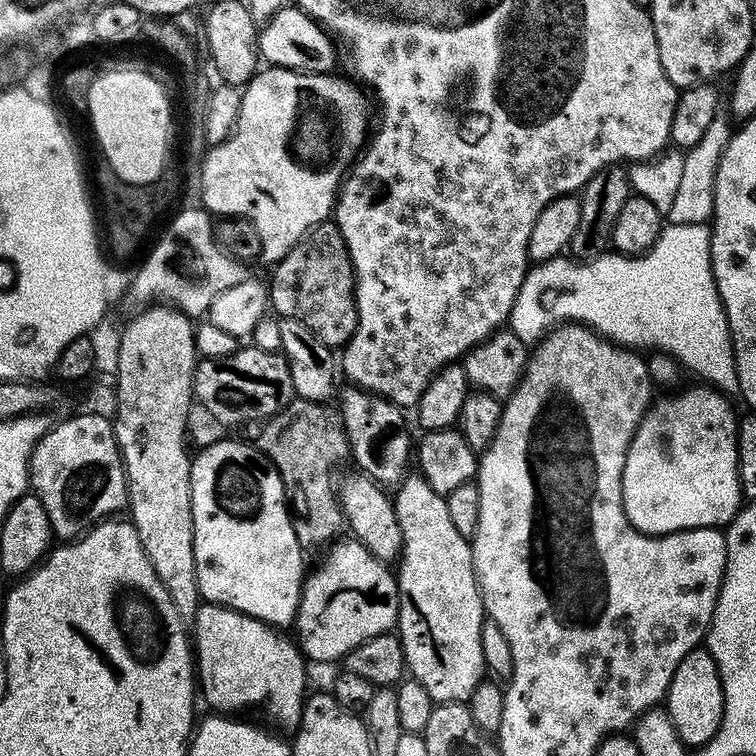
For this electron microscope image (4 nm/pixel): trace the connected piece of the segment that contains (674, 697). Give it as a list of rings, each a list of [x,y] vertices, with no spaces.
[[[707,647],[690,650],[690,654],[686,654],[682,662],[678,662],[678,670],[674,670],[674,678],[668,687],[666,711],[674,722],[678,738],[682,738],[682,742],[689,749],[695,750],[702,744],[708,744],[710,738],[714,738],[724,713],[724,691],[718,666]]]

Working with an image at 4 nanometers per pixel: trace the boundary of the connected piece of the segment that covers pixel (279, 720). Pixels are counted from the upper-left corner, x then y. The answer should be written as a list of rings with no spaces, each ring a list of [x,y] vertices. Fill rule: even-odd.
[[[201,603],[192,621],[192,644],[200,692],[213,711],[236,714],[250,706],[262,706],[267,716],[278,725],[294,730],[299,727],[306,690],[306,658],[299,647],[278,634],[275,627],[244,612],[220,604]]]

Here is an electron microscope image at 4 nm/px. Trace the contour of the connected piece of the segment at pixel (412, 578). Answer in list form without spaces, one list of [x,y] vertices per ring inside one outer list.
[[[405,475],[395,489],[394,503],[400,527],[400,568],[396,572],[396,585],[400,591],[398,635],[406,654],[407,671],[411,679],[426,686],[426,694],[430,694],[436,704],[467,702],[486,676],[482,654],[482,626],[486,613],[476,581],[469,537],[458,534],[450,513],[446,511],[444,497],[436,493],[424,476]]]

